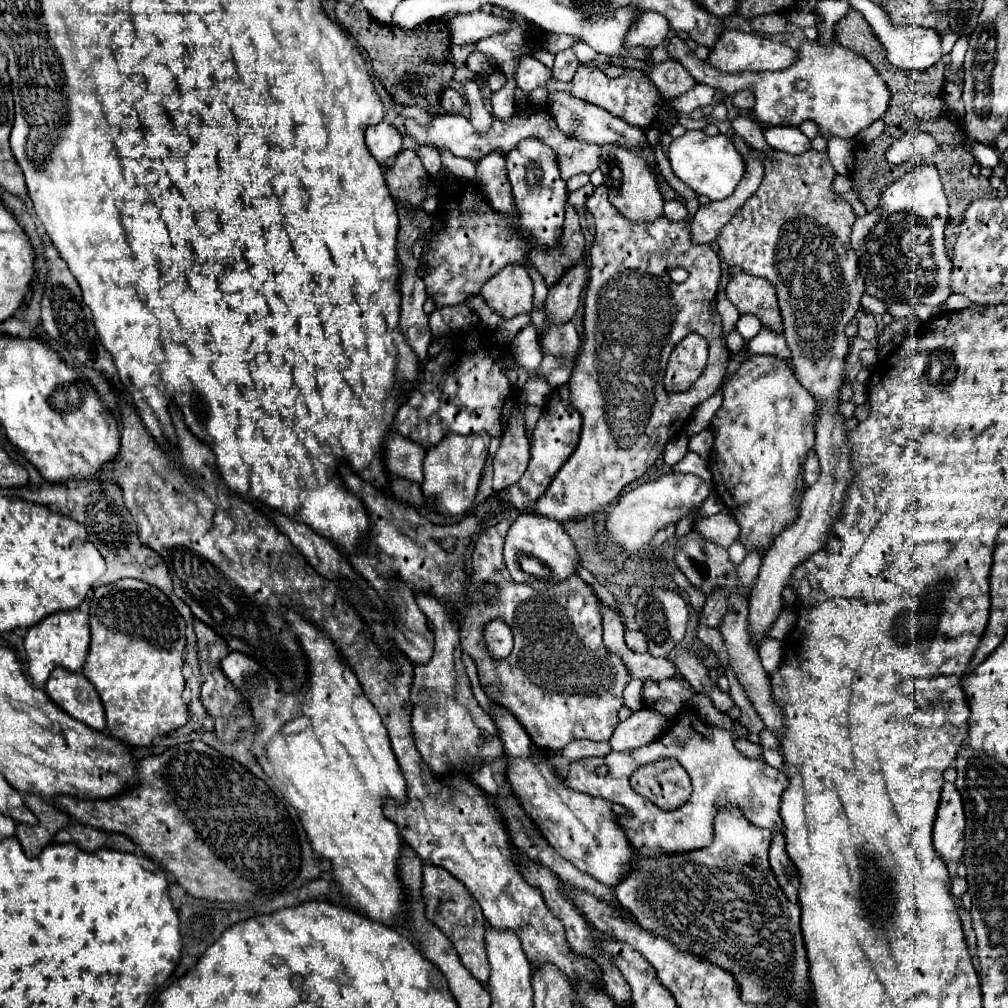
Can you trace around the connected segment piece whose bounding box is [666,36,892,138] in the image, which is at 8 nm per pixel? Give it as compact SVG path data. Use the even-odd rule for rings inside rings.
M678 36L668 40L666 52L670 58L678 60L696 78L696 82L724 90L728 94L740 92L744 88L754 88L754 116L758 118L758 122L772 126L798 126L804 120L814 120L824 136L854 138L862 128L870 126L874 120L884 116L892 98L888 86L878 76L876 68L872 68L872 64L864 56L850 52L850 48L844 48L836 40L832 40L832 44L826 46L818 40L804 40L798 48L794 64L780 72L758 74L716 72L704 60L700 60Z

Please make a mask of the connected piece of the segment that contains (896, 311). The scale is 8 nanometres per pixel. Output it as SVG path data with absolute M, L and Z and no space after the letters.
M886 304L886 310L894 316L894 318L914 318L914 308L910 304Z

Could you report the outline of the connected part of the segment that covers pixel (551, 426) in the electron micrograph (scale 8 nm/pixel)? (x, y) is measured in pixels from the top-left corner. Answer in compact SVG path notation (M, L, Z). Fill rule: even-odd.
M564 384L560 388L554 388L548 400L550 402L546 402L546 406L542 410L542 416L536 424L536 430L532 434L532 456L530 456L528 470L524 472L524 476L514 486L510 486L510 488L506 488L498 494L500 500L510 502L518 510L528 510L536 504L536 500L544 494L544 490L552 482L554 474L560 470L560 466L566 462L566 458L574 452L574 448L578 444L580 414L570 406L568 386Z

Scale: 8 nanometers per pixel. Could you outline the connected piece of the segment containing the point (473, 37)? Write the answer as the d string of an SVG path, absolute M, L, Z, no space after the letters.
M480 10L470 12L470 14L458 14L450 20L452 44L474 44L488 36L506 32L508 28L512 28L512 20L484 14Z

